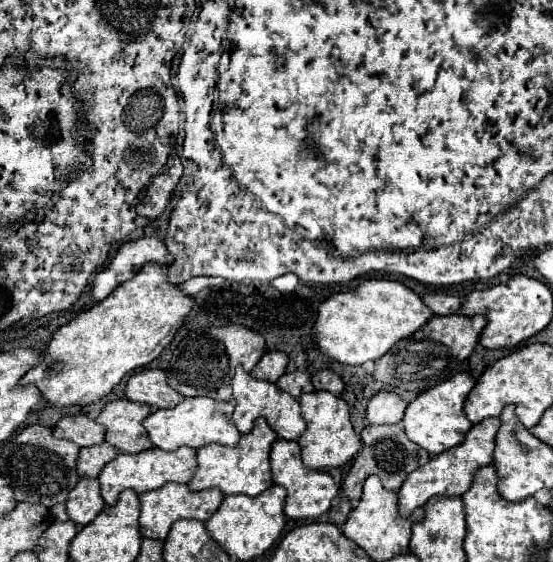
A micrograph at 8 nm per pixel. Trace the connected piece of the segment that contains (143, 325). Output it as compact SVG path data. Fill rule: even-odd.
M148 263L112 295L60 327L48 341L46 361L32 367L22 383L34 383L44 399L56 407L88 405L108 395L126 373L154 361L174 339L194 307L190 295L166 281L168 267L170 265ZM52 361L62 361L64 367L48 373Z

